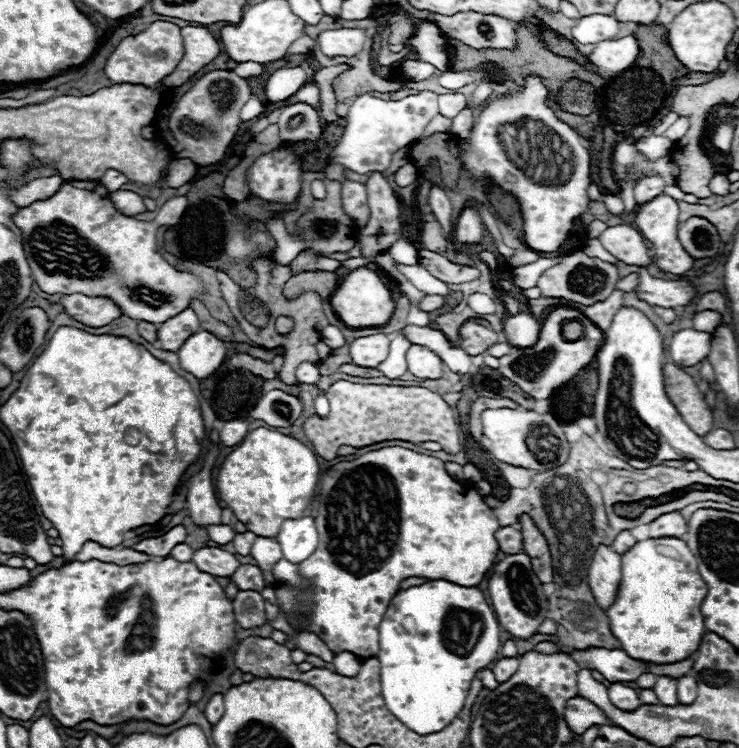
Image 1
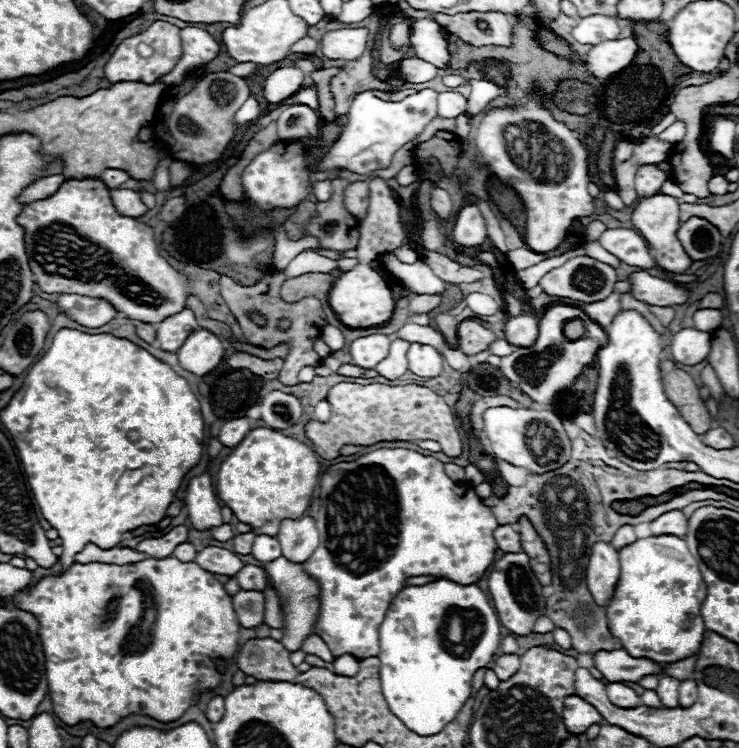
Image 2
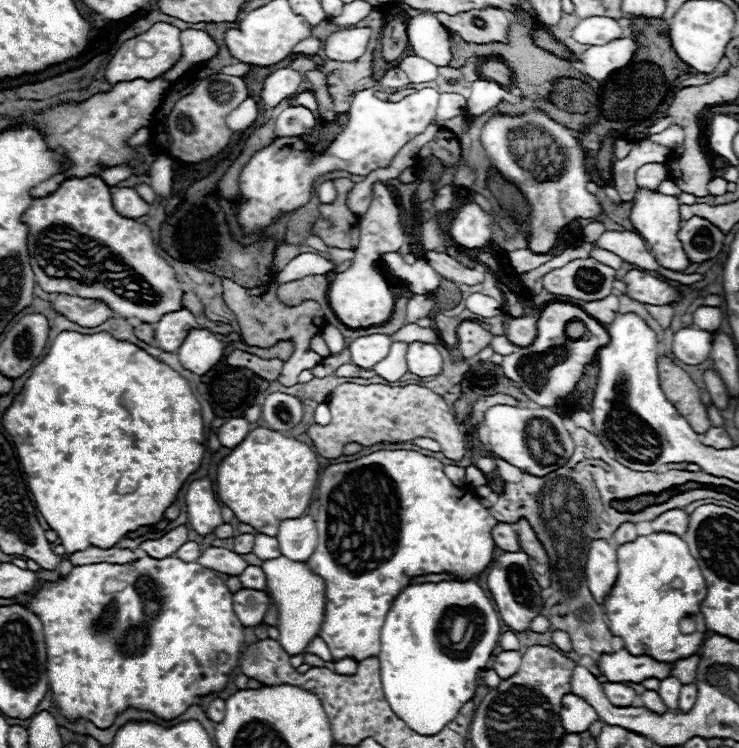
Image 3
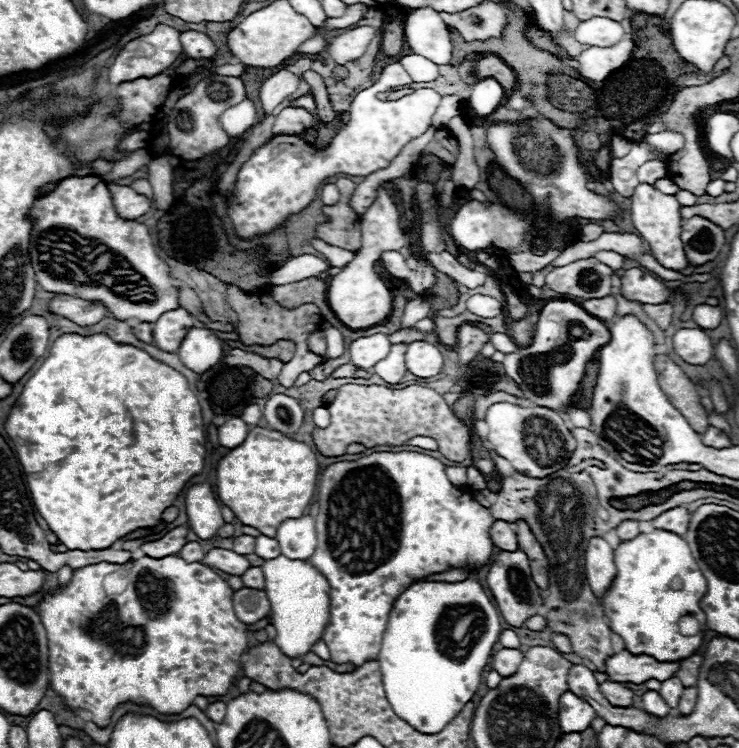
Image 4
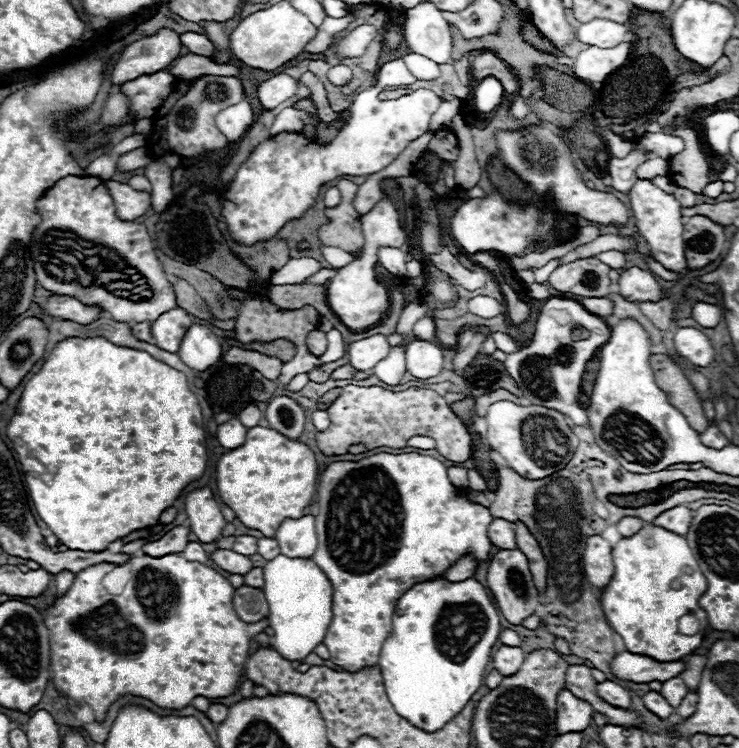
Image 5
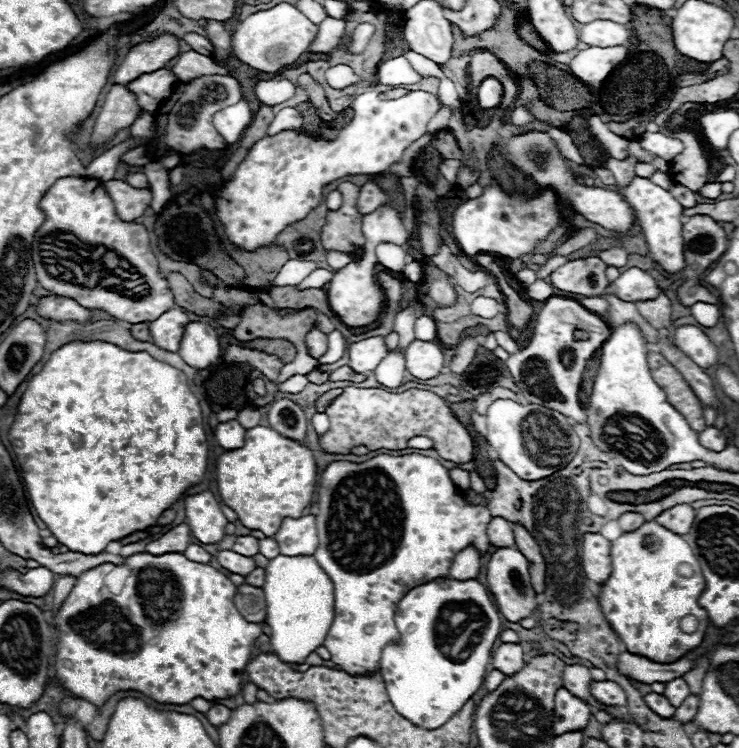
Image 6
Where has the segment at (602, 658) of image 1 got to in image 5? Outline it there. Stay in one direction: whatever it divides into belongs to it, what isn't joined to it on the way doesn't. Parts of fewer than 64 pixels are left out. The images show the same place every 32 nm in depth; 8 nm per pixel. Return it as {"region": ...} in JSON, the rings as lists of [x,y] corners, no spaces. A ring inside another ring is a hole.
{"region":[[[620,652],[614,656],[610,662],[610,670],[618,680],[630,680],[636,684],[642,682],[664,682],[668,678],[674,678],[684,670],[684,662],[656,662],[654,658],[640,656],[640,654],[630,654],[630,652]]]}

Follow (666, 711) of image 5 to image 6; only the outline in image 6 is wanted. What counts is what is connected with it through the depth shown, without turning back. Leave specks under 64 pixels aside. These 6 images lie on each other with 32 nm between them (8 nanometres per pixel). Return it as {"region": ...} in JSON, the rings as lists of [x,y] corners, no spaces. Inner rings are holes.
{"region":[[[656,692],[646,694],[646,696],[644,696],[644,702],[646,702],[646,706],[648,706],[652,712],[656,712],[660,718],[670,718],[670,716],[674,716],[674,712],[676,712],[676,708],[674,708],[662,694],[656,694]]]}

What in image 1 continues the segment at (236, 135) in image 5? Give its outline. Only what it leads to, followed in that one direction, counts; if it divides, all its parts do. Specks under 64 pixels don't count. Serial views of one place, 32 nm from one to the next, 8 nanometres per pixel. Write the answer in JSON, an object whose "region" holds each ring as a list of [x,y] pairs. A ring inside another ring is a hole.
{"region":[[[252,96],[246,104],[244,104],[244,110],[240,112],[240,120],[246,122],[246,120],[256,120],[258,116],[262,116],[266,112],[266,104],[262,100],[258,100],[256,96]]]}

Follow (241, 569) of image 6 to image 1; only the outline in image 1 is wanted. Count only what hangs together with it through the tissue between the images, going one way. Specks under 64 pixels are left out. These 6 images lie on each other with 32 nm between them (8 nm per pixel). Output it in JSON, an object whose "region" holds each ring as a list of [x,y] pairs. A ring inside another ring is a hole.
{"region":[[[200,548],[192,554],[190,562],[196,564],[198,570],[212,576],[230,576],[240,566],[234,554],[220,548]]]}

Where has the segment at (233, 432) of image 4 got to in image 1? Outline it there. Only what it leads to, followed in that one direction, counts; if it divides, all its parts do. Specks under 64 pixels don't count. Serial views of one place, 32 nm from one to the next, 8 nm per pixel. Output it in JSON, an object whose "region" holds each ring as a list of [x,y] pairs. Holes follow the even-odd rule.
{"region":[[[230,420],[220,430],[220,442],[224,446],[236,446],[238,442],[242,442],[246,438],[246,434],[248,434],[248,422],[246,420]]]}

